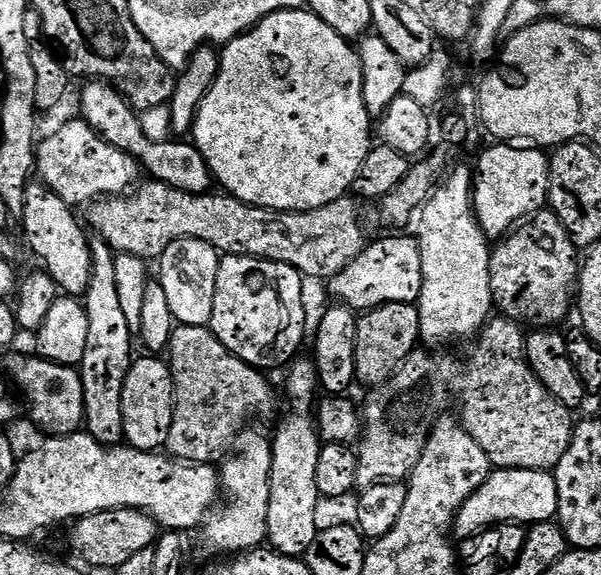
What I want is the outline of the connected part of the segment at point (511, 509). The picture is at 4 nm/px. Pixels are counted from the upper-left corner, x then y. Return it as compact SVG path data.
M505 467L492 470L491 476L461 505L453 524L456 540L478 535L480 531L500 523L549 523L558 516L557 481L551 471L530 471Z

